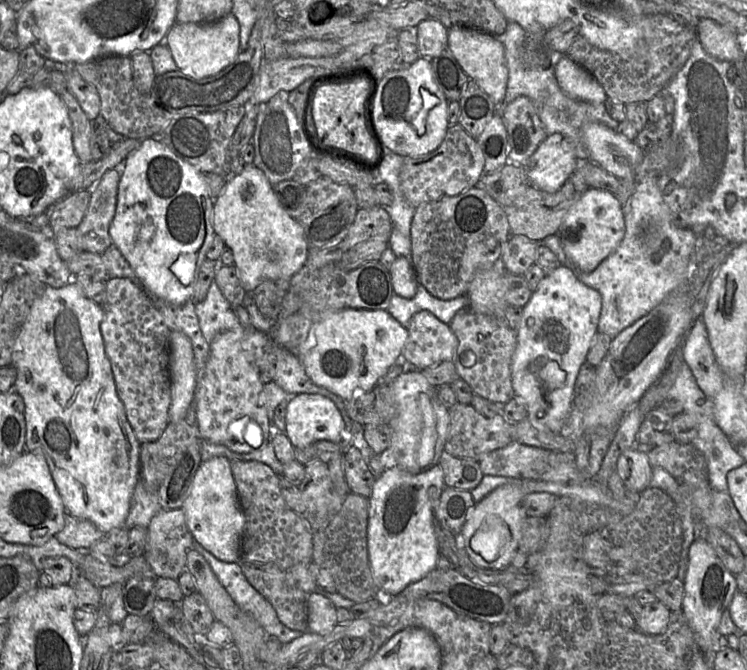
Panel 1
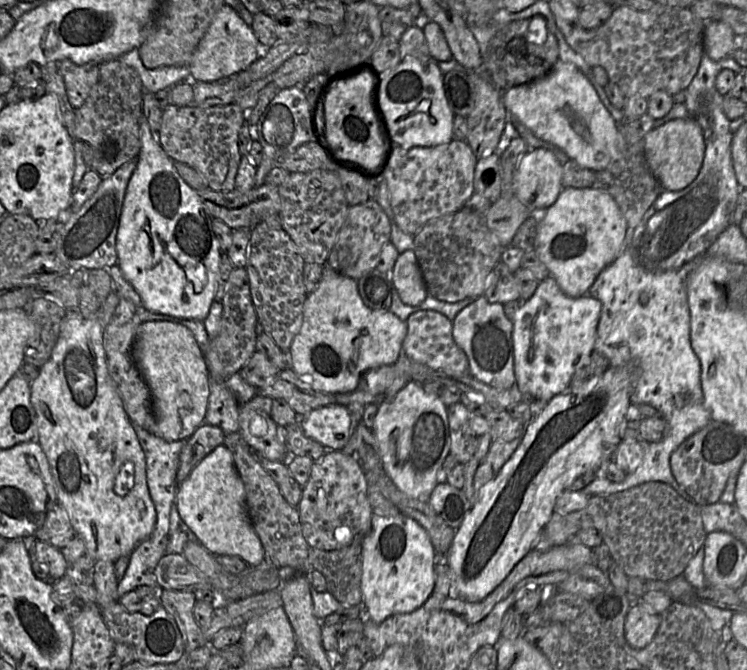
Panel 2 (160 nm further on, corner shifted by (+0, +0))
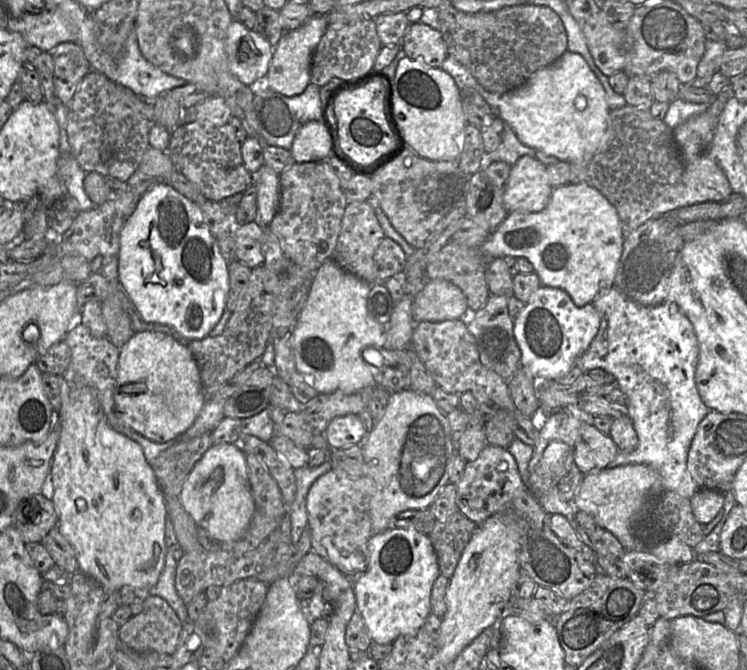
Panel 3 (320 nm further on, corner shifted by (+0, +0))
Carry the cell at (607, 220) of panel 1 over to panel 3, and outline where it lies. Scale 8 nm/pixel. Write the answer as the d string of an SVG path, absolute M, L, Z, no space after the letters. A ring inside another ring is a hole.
M567 183L554 187L547 206L539 212L509 212L498 228L479 247L484 257L525 257L534 266L544 286L567 292L574 304L582 307L613 287L622 255L625 233L616 208L596 188L587 183Z

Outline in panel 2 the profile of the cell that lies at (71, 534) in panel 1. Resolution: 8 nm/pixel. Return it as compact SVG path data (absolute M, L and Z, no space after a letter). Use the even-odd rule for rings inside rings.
M57 502L47 512L44 523L33 536L35 542L32 542L32 544L36 545L36 541L42 541L62 549L76 535L67 512Z

